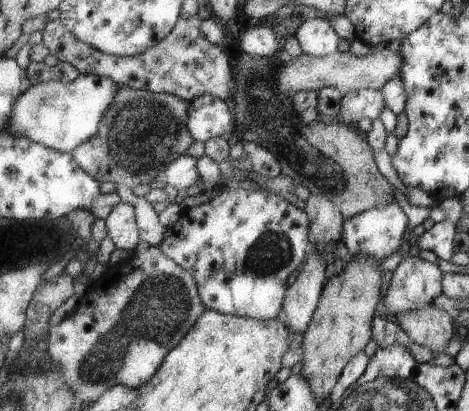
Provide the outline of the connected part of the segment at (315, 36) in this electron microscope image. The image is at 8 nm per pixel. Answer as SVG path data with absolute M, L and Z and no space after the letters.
M326 18L307 19L295 35L305 54L322 57L336 53L339 49L339 35Z

